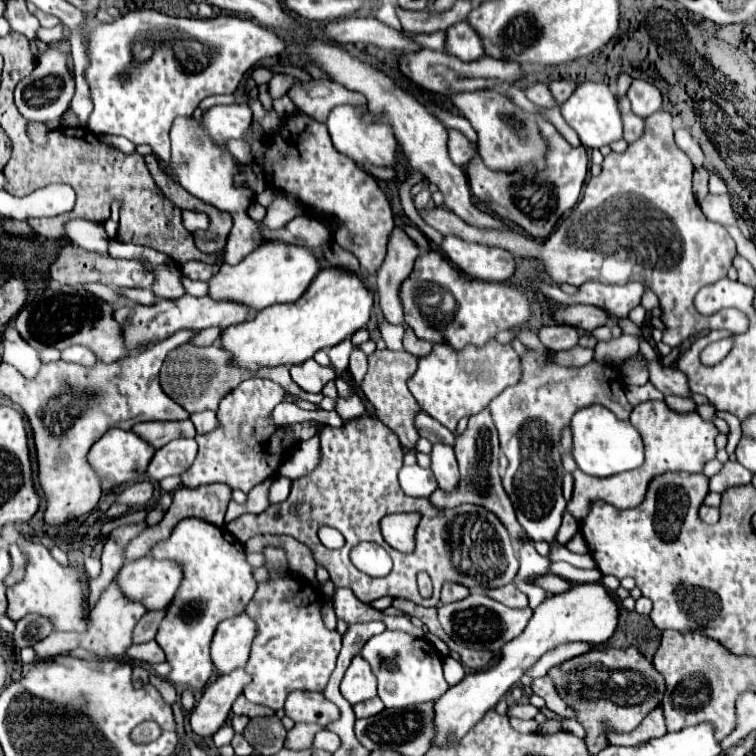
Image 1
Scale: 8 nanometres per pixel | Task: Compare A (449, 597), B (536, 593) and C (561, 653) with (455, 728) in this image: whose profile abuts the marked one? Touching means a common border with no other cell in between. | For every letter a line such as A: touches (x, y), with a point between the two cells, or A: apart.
A: apart
B: touches (542, 602)
C: touches (556, 647)

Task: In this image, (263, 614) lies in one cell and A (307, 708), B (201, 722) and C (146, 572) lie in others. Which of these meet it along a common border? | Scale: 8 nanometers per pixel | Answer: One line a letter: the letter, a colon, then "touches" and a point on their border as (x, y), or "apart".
A: touches (299, 690)
B: touches (249, 678)
C: apart

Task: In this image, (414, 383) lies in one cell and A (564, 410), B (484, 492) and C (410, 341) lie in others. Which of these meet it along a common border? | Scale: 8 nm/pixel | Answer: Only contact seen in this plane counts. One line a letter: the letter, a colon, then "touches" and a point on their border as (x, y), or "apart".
A: touches (509, 386)
B: touches (476, 413)
C: touches (428, 354)

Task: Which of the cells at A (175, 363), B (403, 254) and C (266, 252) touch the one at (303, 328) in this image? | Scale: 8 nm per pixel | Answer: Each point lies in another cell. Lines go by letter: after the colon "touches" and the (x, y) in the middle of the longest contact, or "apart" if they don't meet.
A: touches (247, 367)
B: touches (375, 291)
C: touches (292, 301)

